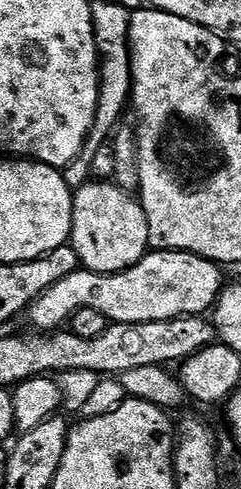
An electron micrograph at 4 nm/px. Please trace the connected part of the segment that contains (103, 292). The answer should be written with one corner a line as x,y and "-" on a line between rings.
153,250
138,264
125,272
104,276
98,272
78,270
67,278
55,282
45,293
29,305
27,317
37,330
61,330
70,316
79,310
99,310
114,324
163,322
181,316
198,316
216,305
222,291
222,269
211,260
190,252

